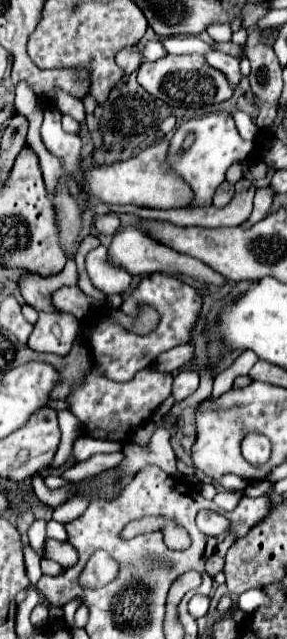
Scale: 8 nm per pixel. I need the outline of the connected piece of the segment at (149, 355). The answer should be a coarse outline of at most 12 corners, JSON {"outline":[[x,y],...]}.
{"outline":[[148,274],[120,310],[154,306],[160,324],[138,336],[114,320],[86,320],[96,370],[114,382],[190,342],[202,296]]}

